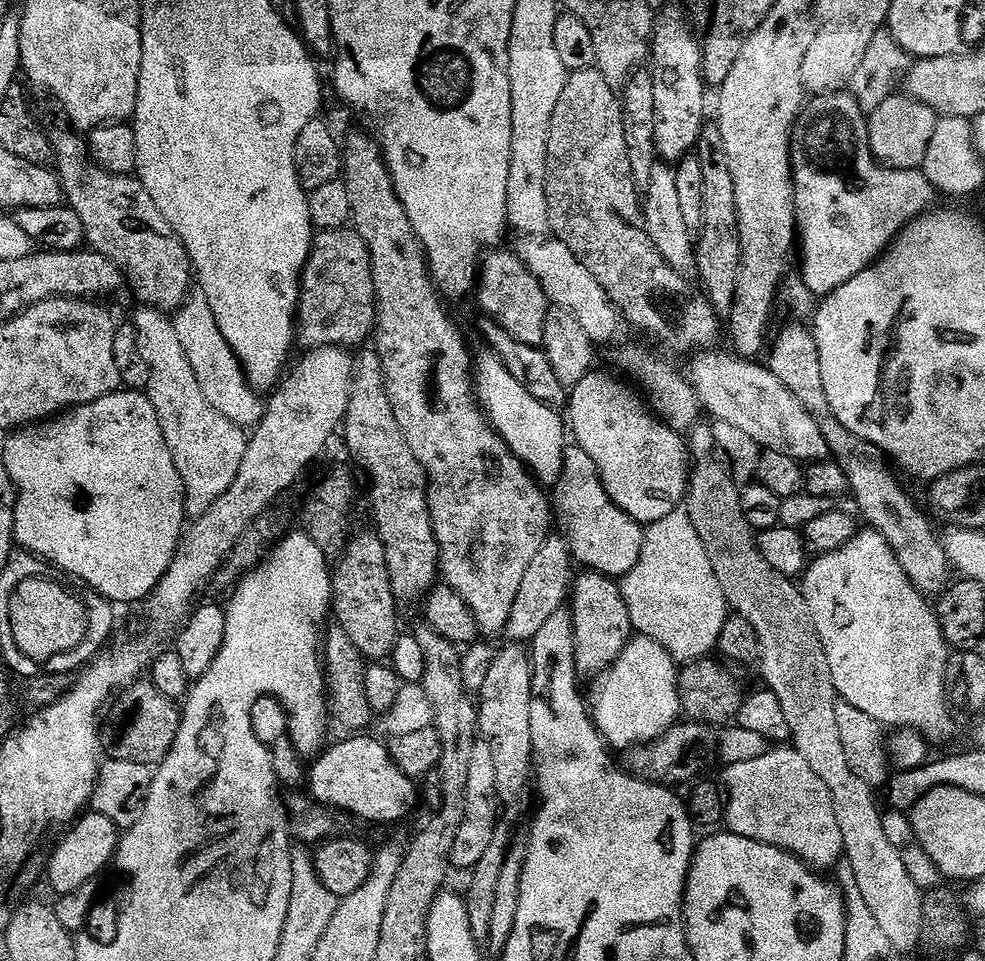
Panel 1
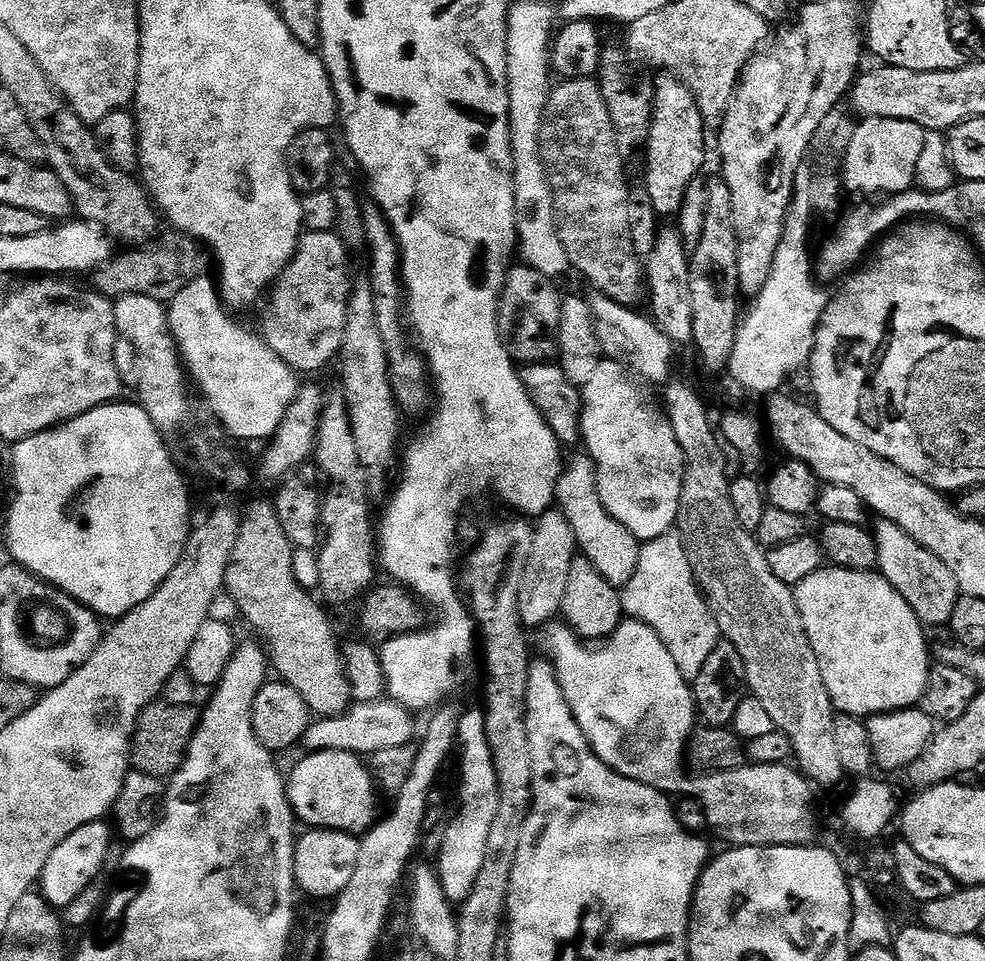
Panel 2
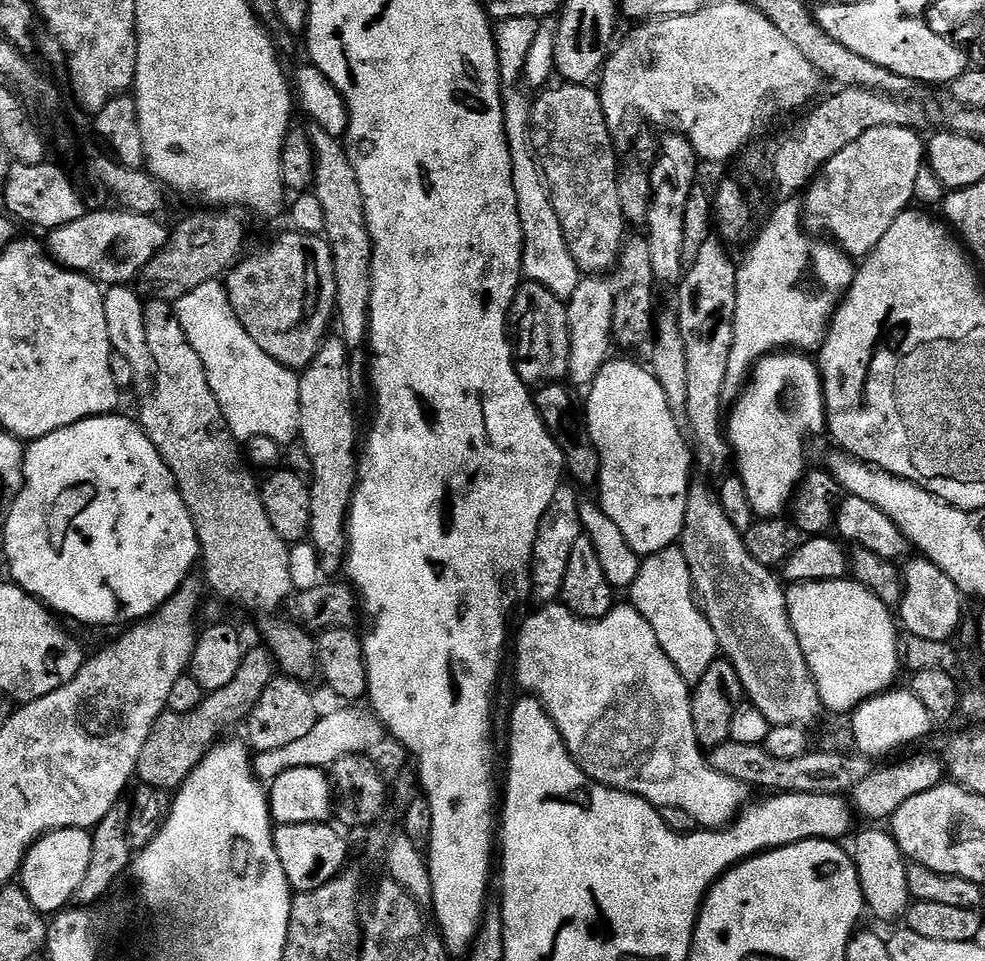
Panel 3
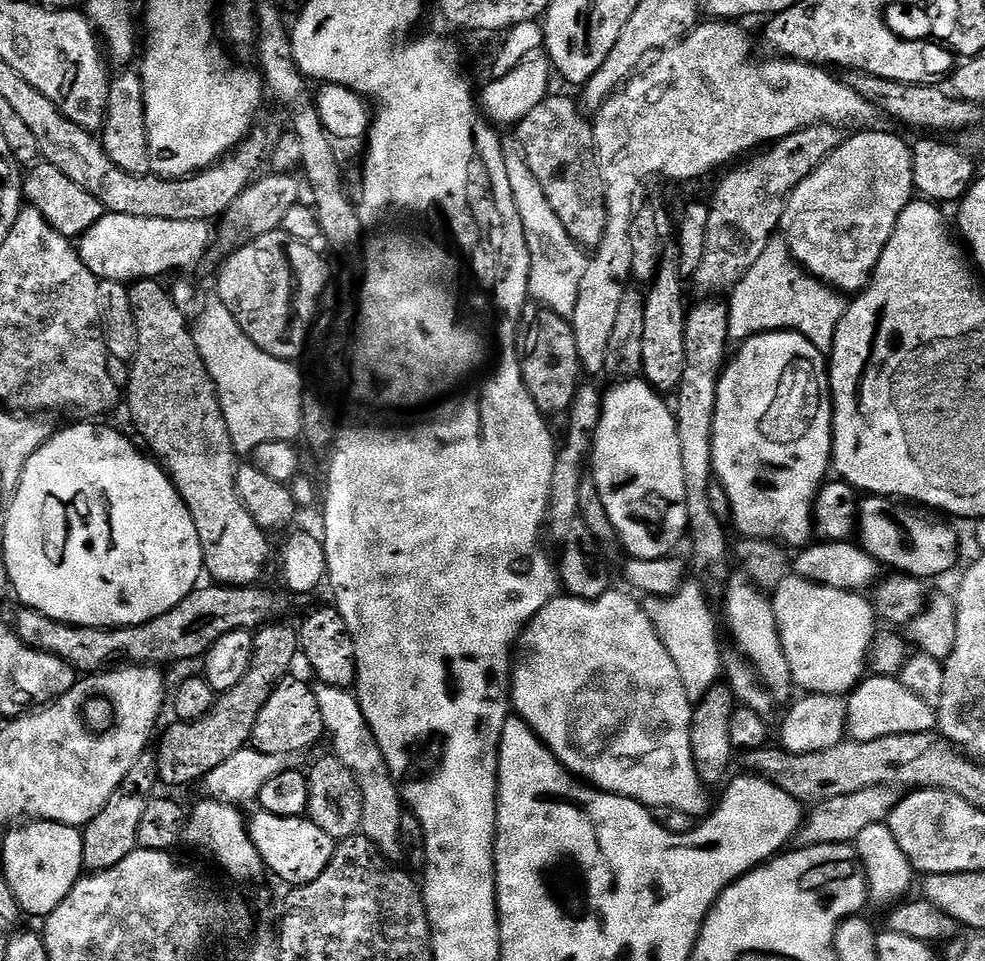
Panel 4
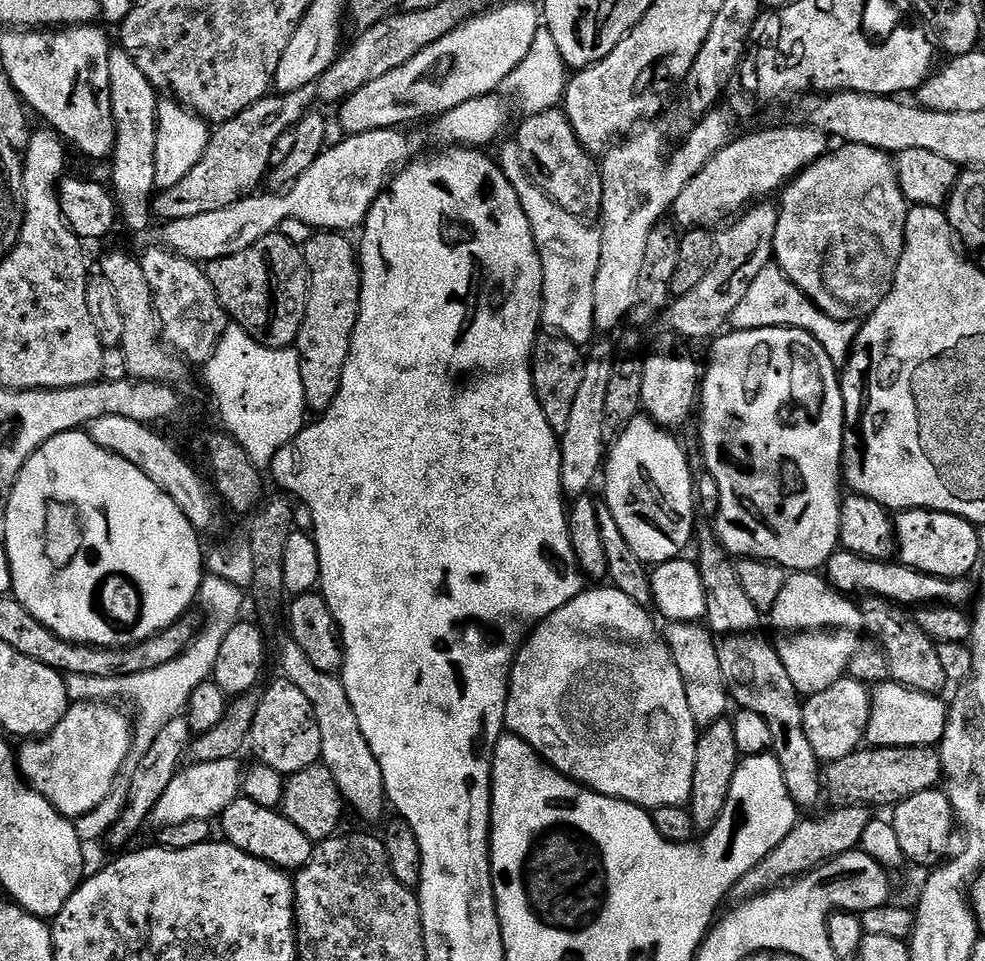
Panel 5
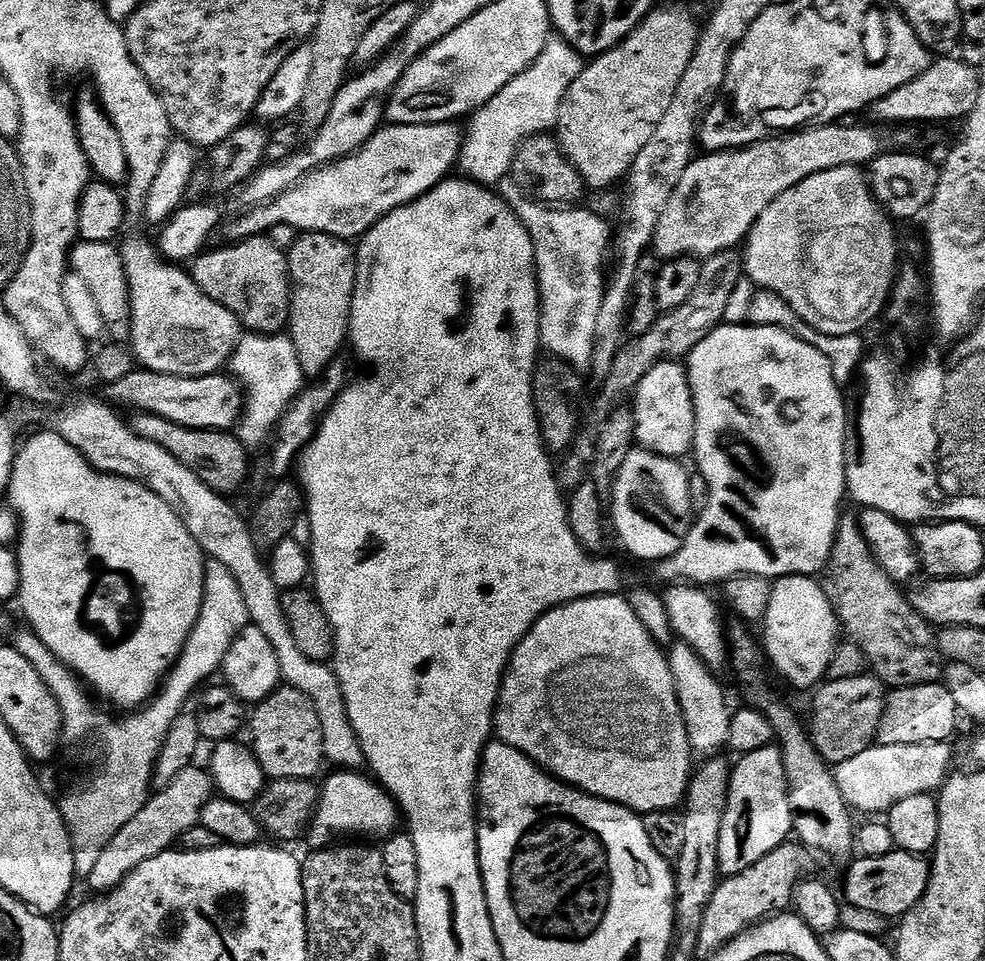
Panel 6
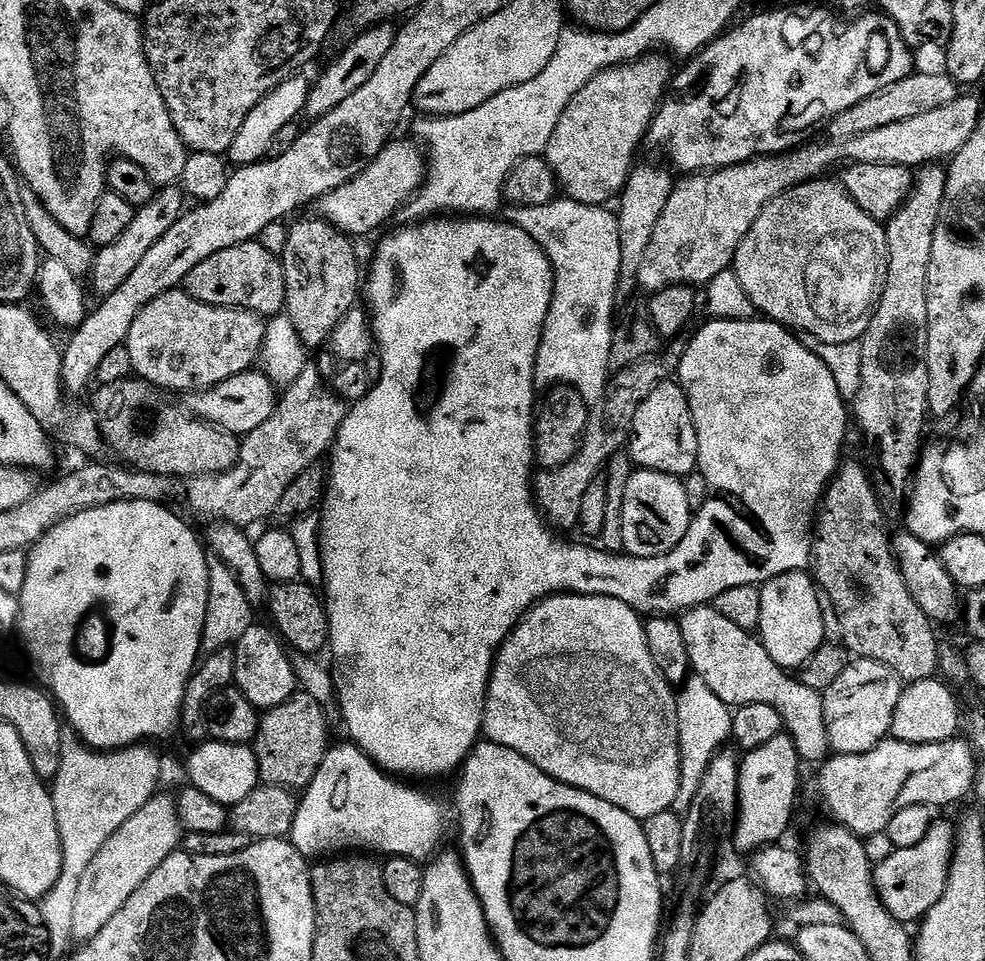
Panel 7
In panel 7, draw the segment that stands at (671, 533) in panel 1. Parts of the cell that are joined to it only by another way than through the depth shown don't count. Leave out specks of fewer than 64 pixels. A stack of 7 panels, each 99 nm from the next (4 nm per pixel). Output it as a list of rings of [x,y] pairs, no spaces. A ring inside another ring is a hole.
[[[689,675],[678,692],[676,701],[678,710],[678,738],[680,739],[680,781],[678,782],[678,798],[675,811],[684,814],[696,803],[696,795],[702,786],[702,778],[706,778],[706,770],[710,770],[710,762],[725,747],[724,743],[732,740],[732,713],[729,708],[702,678]]]

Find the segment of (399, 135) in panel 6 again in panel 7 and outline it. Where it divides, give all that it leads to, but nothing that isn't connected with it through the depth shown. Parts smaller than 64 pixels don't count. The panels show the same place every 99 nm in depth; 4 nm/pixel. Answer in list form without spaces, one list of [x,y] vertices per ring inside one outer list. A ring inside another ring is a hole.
[[[400,139],[389,142],[378,154],[378,158],[374,158],[374,162],[370,162],[362,174],[346,182],[346,186],[338,186],[338,190],[323,196],[318,202],[319,219],[333,224],[345,236],[357,238],[370,235],[375,228],[382,227],[399,208],[401,211],[420,191],[426,179],[426,152],[411,139]]]

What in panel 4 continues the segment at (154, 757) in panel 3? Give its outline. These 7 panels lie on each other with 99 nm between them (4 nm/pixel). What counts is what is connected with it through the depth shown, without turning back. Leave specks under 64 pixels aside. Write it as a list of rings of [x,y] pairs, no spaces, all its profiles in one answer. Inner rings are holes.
[[[273,622],[255,629],[250,670],[246,670],[242,682],[238,682],[234,690],[217,695],[216,704],[206,718],[198,718],[198,722],[172,722],[165,730],[160,748],[155,749],[156,775],[161,785],[173,784],[180,788],[195,780],[196,783],[203,781],[210,770],[214,770],[214,766],[222,766],[230,754],[238,754],[238,750],[249,747],[254,734],[254,722],[258,722],[262,706],[266,706],[278,682],[282,682],[293,671],[292,663],[298,660],[300,638],[297,629],[284,623],[288,622]]]

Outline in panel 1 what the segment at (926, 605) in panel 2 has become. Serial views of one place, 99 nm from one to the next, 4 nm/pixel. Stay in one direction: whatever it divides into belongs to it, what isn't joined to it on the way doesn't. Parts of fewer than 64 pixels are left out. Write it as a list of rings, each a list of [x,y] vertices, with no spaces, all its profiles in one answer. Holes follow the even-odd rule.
[[[835,418],[827,419],[820,420],[820,429],[824,431],[829,453],[834,457],[835,463],[840,464],[848,475],[851,495],[856,495],[856,500],[860,503],[859,515],[868,519],[867,527],[871,531],[886,538],[912,585],[925,597],[939,597],[950,583],[950,565],[938,532],[936,536],[931,522],[924,517],[923,510],[908,497],[907,490],[896,481],[895,474],[888,469],[889,461],[884,453],[873,444],[858,439]]]

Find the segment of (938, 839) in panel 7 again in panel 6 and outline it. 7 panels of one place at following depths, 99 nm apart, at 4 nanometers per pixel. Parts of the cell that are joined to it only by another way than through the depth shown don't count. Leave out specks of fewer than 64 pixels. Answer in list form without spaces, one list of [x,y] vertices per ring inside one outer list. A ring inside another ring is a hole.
[[[893,850],[878,857],[856,858],[847,865],[843,899],[865,910],[876,911],[887,918],[905,916],[926,894],[930,864],[923,855]]]

